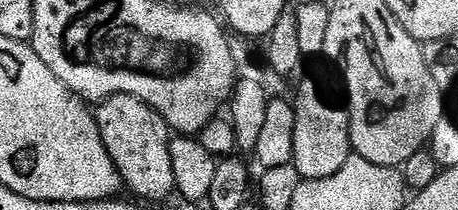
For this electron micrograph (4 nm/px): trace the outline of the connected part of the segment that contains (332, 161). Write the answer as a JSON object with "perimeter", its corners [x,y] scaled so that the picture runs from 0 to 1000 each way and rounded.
{"perimeter":[[[659,386],[651,405],[651,448],[638,462],[642,548],[646,557],[646,643],[642,648],[642,762],[638,781],[651,805],[659,852],[716,852],[716,833],[734,833],[760,776],[769,743],[764,705],[764,543],[745,495],[738,500],[703,429],[694,386]]]}

